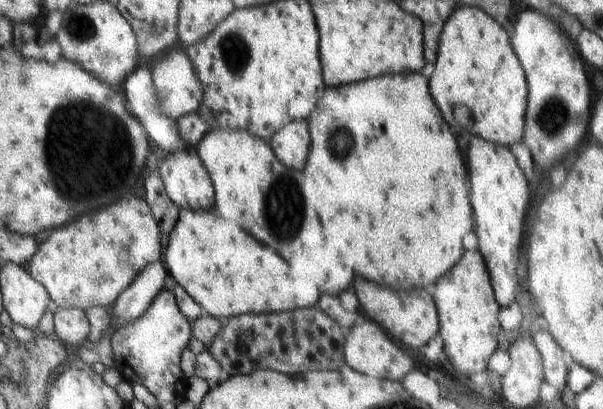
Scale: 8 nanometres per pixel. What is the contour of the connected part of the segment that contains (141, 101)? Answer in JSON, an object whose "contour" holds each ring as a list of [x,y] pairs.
{"contour":[[[143,66],[135,68],[125,79],[122,87],[128,107],[137,116],[137,120],[141,121],[143,130],[161,155],[187,147],[179,138],[175,120],[159,110],[159,99],[153,86],[152,71],[149,68]]]}

